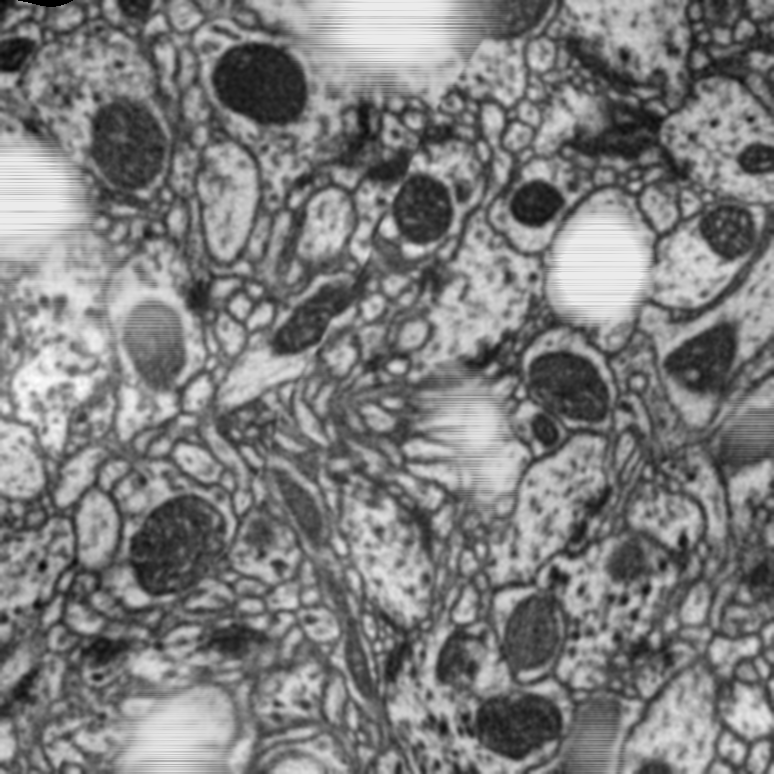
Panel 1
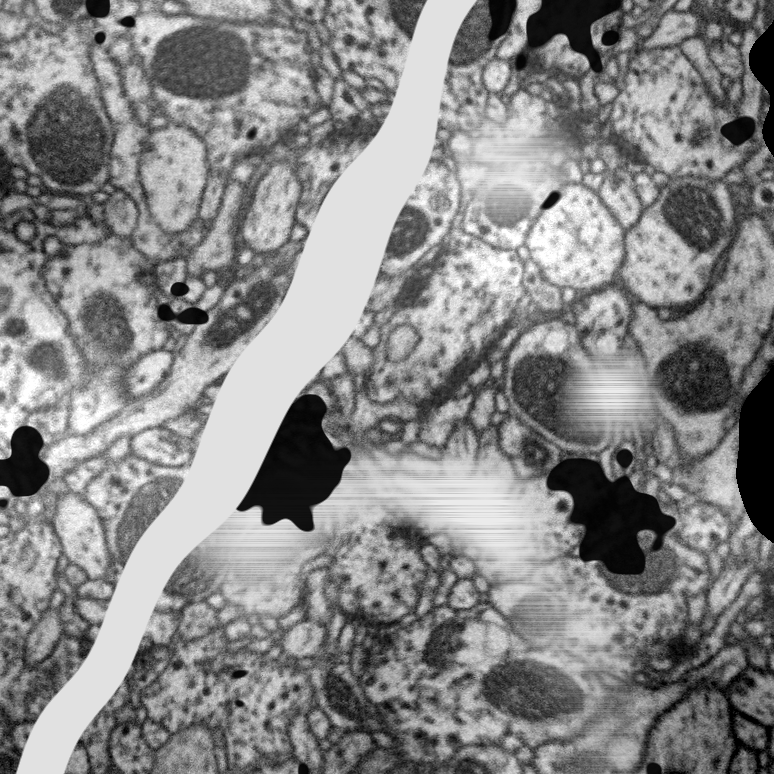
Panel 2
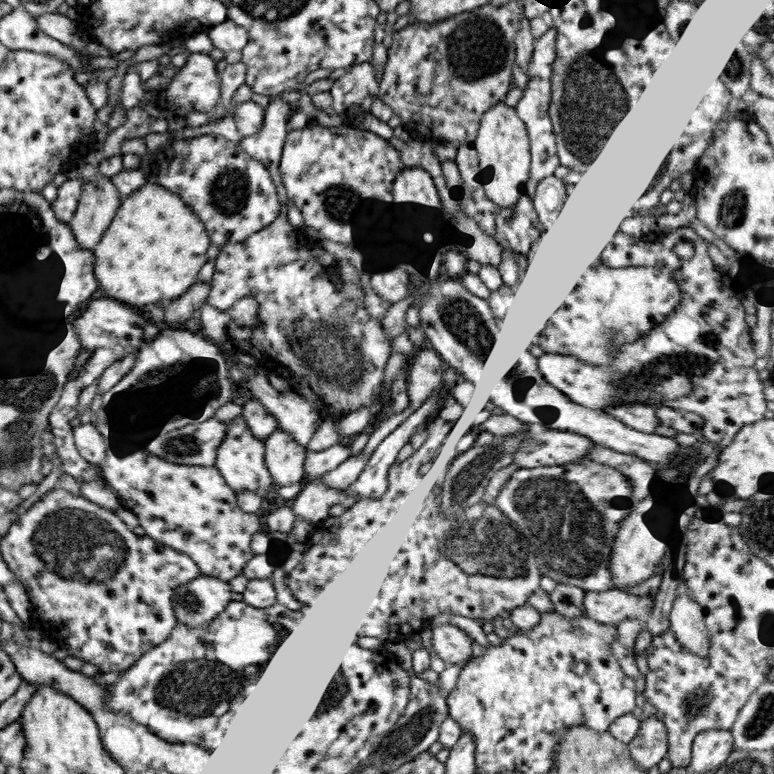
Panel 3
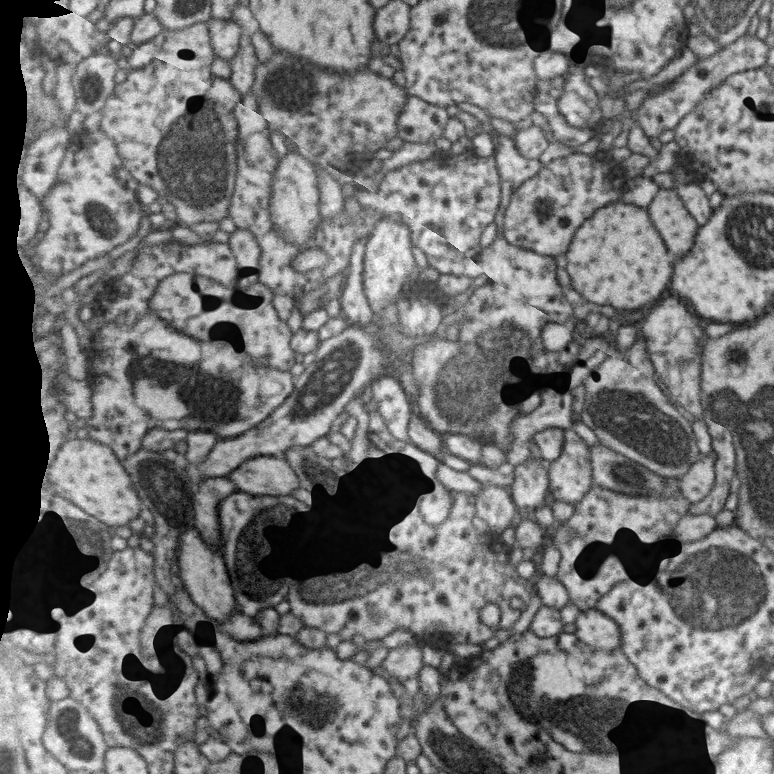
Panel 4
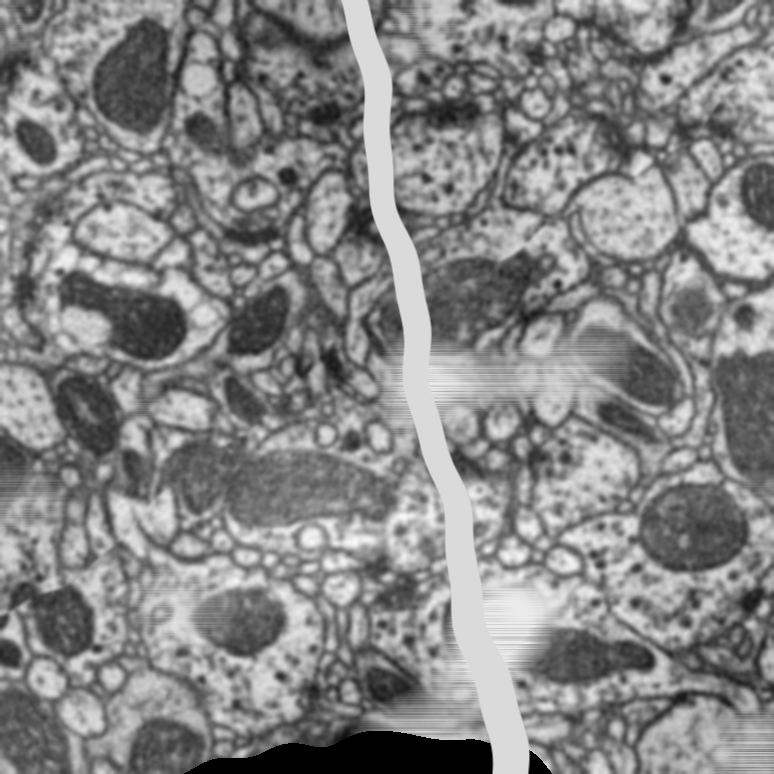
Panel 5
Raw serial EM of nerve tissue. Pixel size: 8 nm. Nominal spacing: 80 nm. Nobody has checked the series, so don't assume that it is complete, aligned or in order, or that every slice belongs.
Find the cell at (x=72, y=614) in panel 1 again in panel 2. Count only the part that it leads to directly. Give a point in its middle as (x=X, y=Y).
(x=161, y=627)

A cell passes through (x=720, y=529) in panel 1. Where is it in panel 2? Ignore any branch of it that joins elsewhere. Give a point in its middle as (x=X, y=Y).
(x=718, y=478)

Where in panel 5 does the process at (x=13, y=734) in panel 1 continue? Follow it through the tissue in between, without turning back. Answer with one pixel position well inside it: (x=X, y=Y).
(x=49, y=682)

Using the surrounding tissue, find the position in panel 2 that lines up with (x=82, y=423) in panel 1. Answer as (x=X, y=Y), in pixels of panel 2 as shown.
(x=37, y=422)

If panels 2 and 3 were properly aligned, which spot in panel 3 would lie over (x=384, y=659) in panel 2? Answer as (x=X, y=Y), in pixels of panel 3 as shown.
(x=388, y=682)

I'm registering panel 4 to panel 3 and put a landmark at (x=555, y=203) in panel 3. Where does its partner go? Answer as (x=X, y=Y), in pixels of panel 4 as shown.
(x=239, y=250)

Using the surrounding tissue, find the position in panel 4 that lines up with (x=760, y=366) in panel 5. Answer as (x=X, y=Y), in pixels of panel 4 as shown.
(x=754, y=407)

